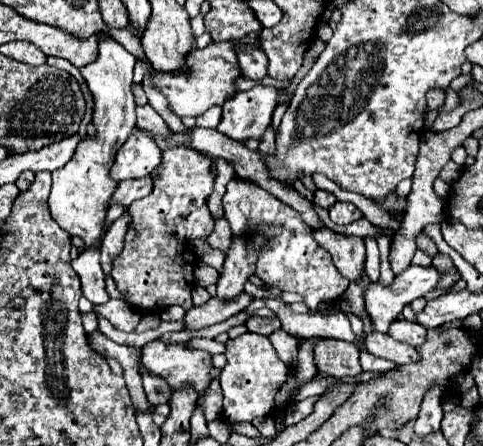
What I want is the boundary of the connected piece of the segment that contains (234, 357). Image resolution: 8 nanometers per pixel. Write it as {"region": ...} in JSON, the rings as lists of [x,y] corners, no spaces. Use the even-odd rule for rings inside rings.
{"region":[[[243,334],[227,342],[227,366],[223,368],[219,382],[223,388],[223,416],[227,422],[251,422],[263,416],[277,416],[289,406],[293,392],[301,386],[295,372],[279,360],[275,348],[267,336]]]}

